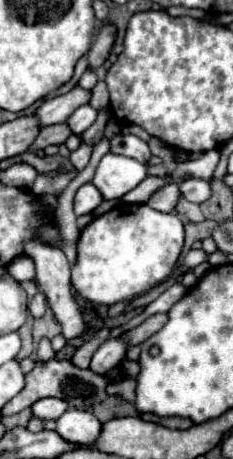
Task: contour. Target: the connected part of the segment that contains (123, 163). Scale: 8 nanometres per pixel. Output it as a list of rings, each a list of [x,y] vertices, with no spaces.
[[[107,153],[99,161],[91,183],[99,189],[103,201],[111,201],[135,189],[145,177],[147,177],[147,167],[143,163],[131,161],[131,157]]]

